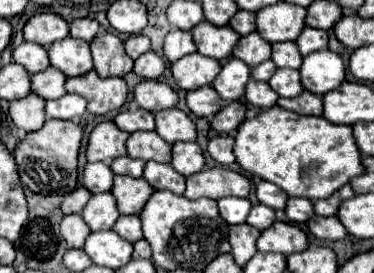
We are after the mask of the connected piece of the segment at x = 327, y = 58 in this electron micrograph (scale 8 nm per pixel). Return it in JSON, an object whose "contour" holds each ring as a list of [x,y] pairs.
{"contour":[[[319,50],[305,56],[299,72],[305,90],[319,96],[335,90],[345,80],[345,64],[341,56],[331,50]]]}

